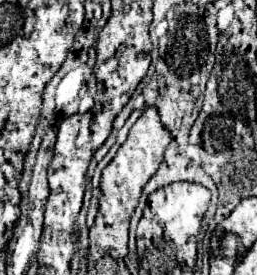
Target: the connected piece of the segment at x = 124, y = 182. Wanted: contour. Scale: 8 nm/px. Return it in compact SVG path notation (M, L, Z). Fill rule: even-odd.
M147 107L143 115L137 119L137 123L131 127L127 141L121 145L113 161L103 169L101 177L101 197L99 197L99 211L95 217L93 229L93 239L95 229L129 229L129 219L139 203L141 191L145 183L155 175L163 161L163 153L171 141L171 135L167 129L163 129L159 121L159 113L155 107Z

